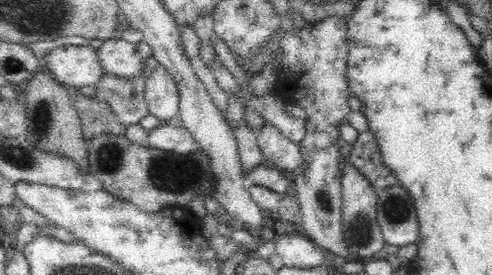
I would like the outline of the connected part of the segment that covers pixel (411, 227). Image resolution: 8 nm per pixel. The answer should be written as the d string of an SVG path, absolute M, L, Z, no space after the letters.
M397 180L390 187L376 190L378 225L384 241L399 248L415 243L420 236L414 198L400 183Z

